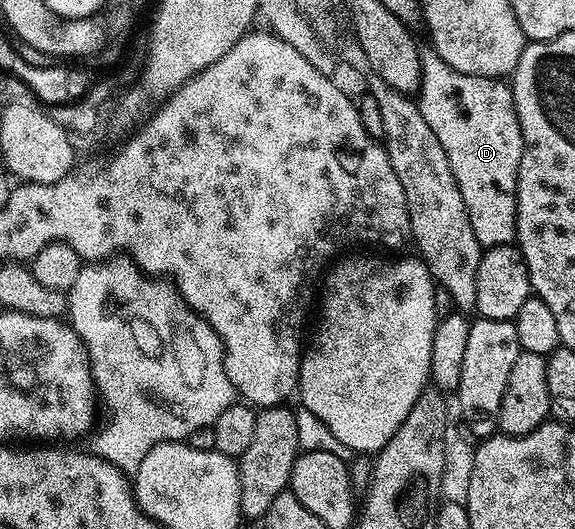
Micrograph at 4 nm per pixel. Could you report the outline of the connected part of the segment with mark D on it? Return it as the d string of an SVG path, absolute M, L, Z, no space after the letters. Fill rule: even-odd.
M425 48L421 50L419 107L428 127L435 132L447 154L479 244L483 248L510 245L517 237L517 177L525 147L513 103L512 85L499 78L467 76L463 72L455 72L455 68L448 66L432 48Z

